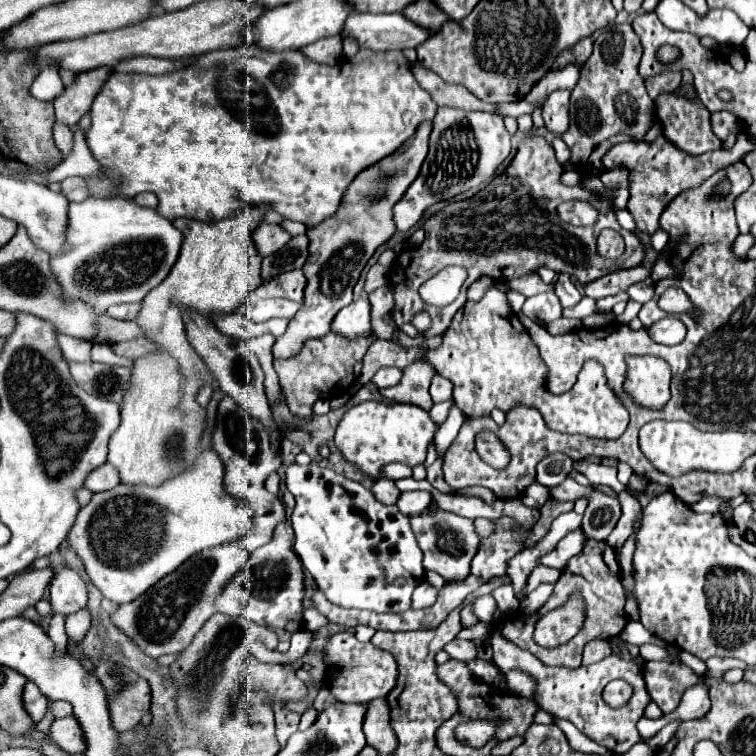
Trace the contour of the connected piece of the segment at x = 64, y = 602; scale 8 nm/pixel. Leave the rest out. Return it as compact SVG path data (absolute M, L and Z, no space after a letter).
M59 566L53 570L49 590L55 614L69 616L87 604L87 584L71 566Z

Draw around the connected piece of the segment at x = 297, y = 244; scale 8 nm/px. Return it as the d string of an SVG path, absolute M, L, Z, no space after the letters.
M295 236L279 252L265 256L261 264L263 280L269 280L285 270L301 268L307 260L307 236Z

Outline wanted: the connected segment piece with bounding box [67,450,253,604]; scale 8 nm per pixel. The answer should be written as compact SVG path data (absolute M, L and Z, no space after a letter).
M201 450L199 456L197 456L197 460L193 462L193 466L185 468L185 472L181 472L181 474L177 474L177 476L171 476L169 480L165 480L165 484L161 484L161 486L157 486L157 488L149 488L149 486L145 486L145 484L119 484L119 486L115 486L115 488L111 488L111 490L107 490L107 492L93 494L91 502L89 502L85 508L79 510L79 516L77 516L75 524L73 524L73 528L71 528L69 536L67 536L67 540L69 540L71 546L75 548L77 556L83 560L85 570L87 570L87 574L89 574L91 582L103 592L103 596L109 598L109 600L113 600L115 604L125 604L125 602L135 600L137 596L141 596L149 586L153 586L153 584L155 584L157 580L161 580L163 576L171 574L173 570L177 570L185 560L189 560L189 556L193 556L193 554L197 554L197 552L203 552L205 548L215 548L215 546L221 546L221 544L229 544L229 542L233 542L233 540L245 536L251 526L253 526L253 510L249 508L249 504L247 504L245 500L237 500L237 498L233 498L233 496L229 496L229 494L225 492L221 458L219 458L213 450Z

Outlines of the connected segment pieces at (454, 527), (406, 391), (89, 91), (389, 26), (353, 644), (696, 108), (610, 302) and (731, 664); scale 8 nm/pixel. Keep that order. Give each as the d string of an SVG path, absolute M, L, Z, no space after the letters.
M435 510L433 514L419 514L411 518L411 528L417 536L417 542L425 554L423 558L423 566L427 570L435 570L439 572L445 580L465 580L465 576L469 576L469 568L471 568L471 560L475 556L475 550L481 542L481 538L475 534L473 528L473 520L465 520L457 514L451 512L443 512L443 510Z
M411 364L401 370L403 376L399 384L383 388L381 396L395 402L409 402L417 404L425 410L433 406L433 400L429 396L429 384L437 372L433 372L433 366L429 364Z
M105 66L77 74L73 84L67 86L65 92L53 102L57 122L65 126L75 126L81 120L81 116L89 112L93 96L97 96L97 92L101 90L109 74L111 74L111 68L105 68Z
M351 12L341 30L341 40L353 38L361 48L369 50L403 50L417 48L431 32L409 22L403 14L359 14Z
M341 630L331 636L323 654L323 662L329 670L327 674L323 674L323 680L329 684L331 694L339 702L371 702L373 698L383 698L391 692L397 682L397 664L393 656L373 646L371 642L359 642L353 632Z
M677 92L659 94L659 98L655 100L655 114L661 122L661 130L663 130L661 134L677 148L683 148L683 152L697 156L697 154L721 148L721 140L717 140L717 136L713 136L713 132L711 132L709 110L701 104L701 98L697 94L693 98L681 96Z
M625 294L607 296L607 298L601 298L601 300L597 302L597 308L599 308L601 312L611 312L611 310L613 310L613 306L615 306L617 302L621 302L621 300L627 300L627 296L625 296Z
M717 656L709 658L707 660L707 666L709 666L709 672L713 676L719 676L721 672L725 672L729 668L741 668L741 670L747 668L747 664L743 660L737 660L737 658L717 658Z

